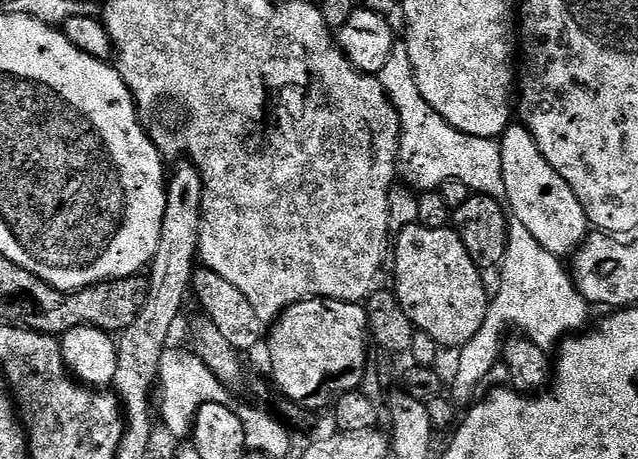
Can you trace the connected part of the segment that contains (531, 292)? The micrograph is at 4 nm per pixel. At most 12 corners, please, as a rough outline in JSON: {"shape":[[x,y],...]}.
{"shape":[[510,221],[501,287],[460,347],[452,401],[468,407],[510,332],[552,351],[591,304],[566,263]]}

